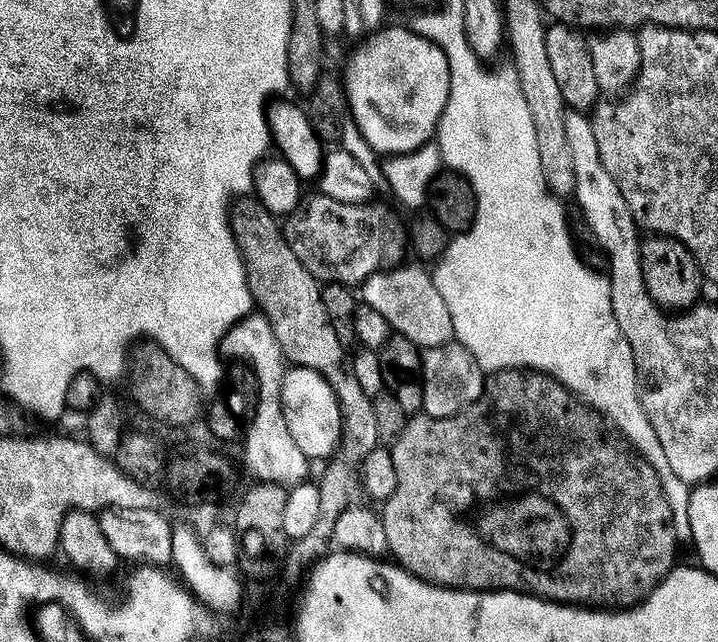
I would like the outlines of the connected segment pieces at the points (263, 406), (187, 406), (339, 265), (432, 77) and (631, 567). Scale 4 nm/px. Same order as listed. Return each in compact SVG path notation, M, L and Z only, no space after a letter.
M249 314L239 320L228 331L222 341L222 352L225 357L241 356L243 363L256 375L258 399L256 411L252 413L252 424L244 433L242 447L244 460L248 463L248 472L261 484L280 484L289 489L293 484L303 484L309 479L310 461L302 450L298 450L298 442L290 438L284 411L280 405L282 382L286 371L284 351L274 338L274 330L265 316Z
M140 342L130 352L130 376L132 372L132 400L152 420L169 424L172 428L184 428L206 412L205 389L167 352L161 344Z
M321 194L313 195L305 195L301 199L298 207L283 221L282 227L290 250L298 254L298 262L302 262L302 266L306 266L306 270L310 270L310 274L314 274L316 280L324 284L359 286L374 273L397 267L405 259L405 225L402 220L400 224L399 218L386 205L374 204L375 202L351 205Z
M408 26L381 27L357 44L348 56L342 83L347 111L352 111L352 120L365 142L374 151L391 157L431 141L450 90L446 54Z
M504 368L501 372L491 373L485 379L484 393L461 412L441 417L413 415L400 436L392 440L390 451L396 485L382 504L388 552L401 568L428 584L437 584L440 588L462 588L470 592L523 592L525 596L537 596L540 600L551 600L553 604L575 604L597 610L627 610L642 603L668 577L677 563L678 541L661 473L646 462L646 458L632 447L632 443L613 424L609 424L597 408L581 402L547 372L530 368Z

